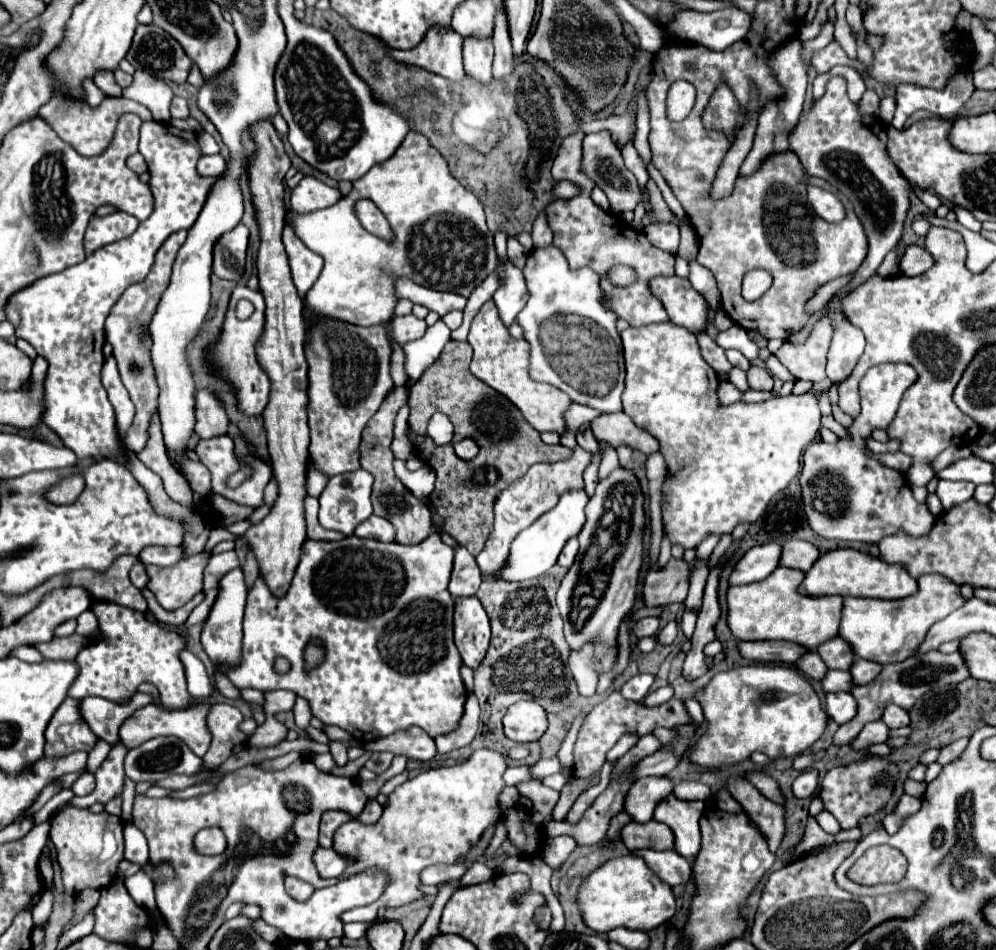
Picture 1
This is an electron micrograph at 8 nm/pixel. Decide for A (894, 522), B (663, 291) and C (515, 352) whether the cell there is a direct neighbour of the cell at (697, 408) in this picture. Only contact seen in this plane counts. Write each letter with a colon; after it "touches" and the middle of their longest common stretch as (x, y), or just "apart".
A: touches (801, 456)
B: touches (682, 326)
C: apart

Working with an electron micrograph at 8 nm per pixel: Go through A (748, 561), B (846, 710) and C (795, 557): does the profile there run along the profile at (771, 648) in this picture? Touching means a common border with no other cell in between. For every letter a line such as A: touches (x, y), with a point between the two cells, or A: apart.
A: apart
B: apart
C: apart

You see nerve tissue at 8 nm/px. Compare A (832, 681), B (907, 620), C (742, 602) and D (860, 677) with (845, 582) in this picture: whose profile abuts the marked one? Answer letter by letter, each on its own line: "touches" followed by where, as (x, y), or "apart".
A: apart
B: touches (885, 598)
C: touches (815, 595)
D: apart

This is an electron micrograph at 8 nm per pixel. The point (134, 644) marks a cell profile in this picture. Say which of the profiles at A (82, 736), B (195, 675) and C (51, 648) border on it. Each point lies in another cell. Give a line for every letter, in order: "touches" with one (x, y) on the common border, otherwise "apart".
A: touches (74, 697)
B: touches (184, 671)
C: touches (81, 650)

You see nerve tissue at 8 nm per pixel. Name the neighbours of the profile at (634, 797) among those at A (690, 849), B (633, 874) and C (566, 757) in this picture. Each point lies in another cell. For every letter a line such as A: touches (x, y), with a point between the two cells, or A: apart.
A: touches (658, 804)
B: apart
C: apart

